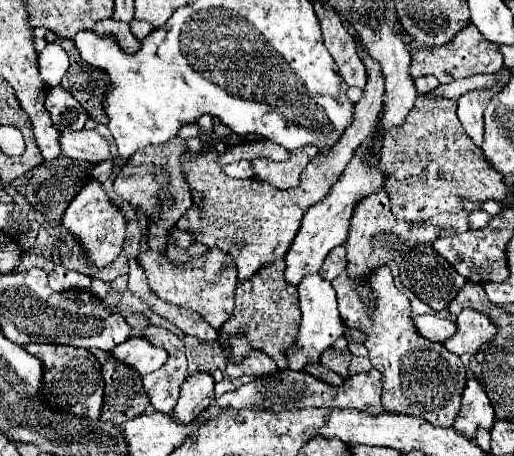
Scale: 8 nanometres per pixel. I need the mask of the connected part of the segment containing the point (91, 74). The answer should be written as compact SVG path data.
M48 34L44 38L46 38L46 42L58 42L70 58L70 68L64 74L64 80L60 82L60 86L64 90L68 90L82 104L82 108L86 108L86 112L92 120L96 120L98 124L106 124L108 116L102 108L102 100L106 94L106 84L108 84L106 76L108 74L82 62L78 48L74 46L74 40L70 40L70 38L56 40L54 34Z

